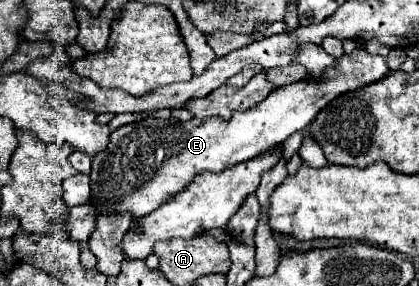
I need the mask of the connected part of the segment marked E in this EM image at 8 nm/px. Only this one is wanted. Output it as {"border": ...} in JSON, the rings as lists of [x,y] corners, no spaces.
{"border":[[[356,49],[352,55],[342,55],[338,59],[338,71],[330,71],[330,79],[326,79],[326,83],[306,83],[306,79],[304,79],[304,81],[294,83],[290,87],[282,87],[282,89],[270,93],[256,107],[252,107],[248,111],[236,111],[228,123],[222,123],[222,119],[190,119],[186,123],[170,123],[168,119],[148,117],[140,123],[124,125],[110,135],[108,149],[102,151],[102,155],[96,155],[92,159],[92,171],[90,171],[92,199],[90,201],[98,207],[98,213],[130,211],[134,217],[150,215],[162,203],[166,203],[170,197],[178,195],[190,183],[190,179],[194,179],[194,175],[198,175],[202,171],[214,171],[214,173],[224,171],[230,165],[248,161],[248,159],[260,155],[262,151],[280,145],[296,131],[306,129],[316,119],[318,111],[330,103],[330,99],[336,99],[338,95],[342,95],[346,91],[354,91],[358,87],[370,85],[370,83],[386,77],[388,71],[390,69],[388,69],[384,57],[370,55],[368,51]]]}

